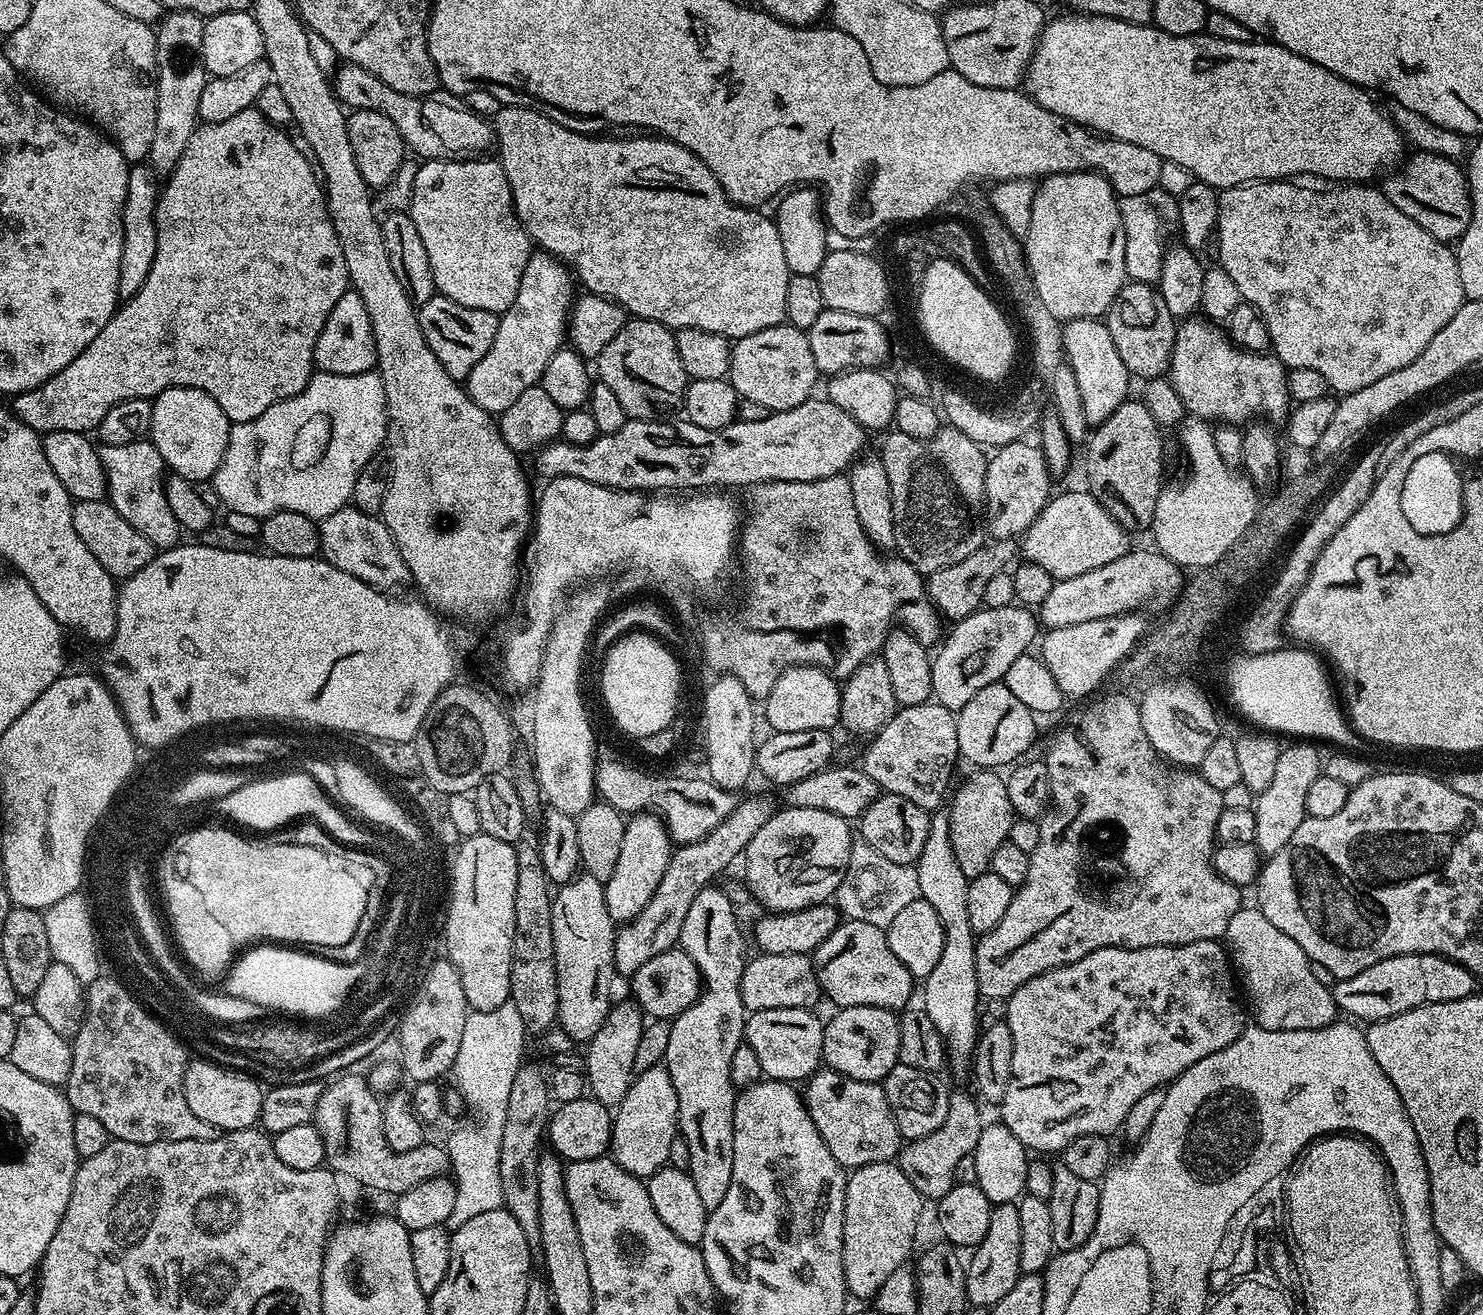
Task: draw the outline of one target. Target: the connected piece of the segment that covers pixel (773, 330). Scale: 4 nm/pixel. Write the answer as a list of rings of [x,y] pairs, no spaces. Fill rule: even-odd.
[[[787,322],[769,328],[757,327],[754,334],[743,336],[733,343],[726,379],[732,383],[740,400],[758,402],[758,406],[766,406],[769,412],[785,412],[794,406],[802,406],[802,402],[813,399],[815,392],[812,391],[815,390],[818,379],[807,331]]]

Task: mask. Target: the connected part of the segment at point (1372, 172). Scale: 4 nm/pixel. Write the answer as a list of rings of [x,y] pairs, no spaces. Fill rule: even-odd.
[[[1067,15],[1060,16],[1057,20],[1049,19],[1040,34],[1036,52],[1028,64],[1027,73],[1022,81],[1032,100],[1038,102],[1038,106],[1046,106],[1046,110],[1054,110],[1054,114],[1062,114],[1062,118],[1073,120],[1075,124],[1080,124],[1093,133],[1122,142],[1134,142],[1134,146],[1146,146],[1146,150],[1154,150],[1154,154],[1158,154],[1161,160],[1169,165],[1177,164],[1178,167],[1185,168],[1192,178],[1199,183],[1209,184],[1211,188],[1223,190],[1239,184],[1251,184],[1257,180],[1300,178],[1303,177],[1300,176],[1303,172],[1308,176],[1321,176],[1324,179],[1321,181],[1324,182],[1372,182],[1383,168],[1395,169],[1405,155],[1404,137],[1397,130],[1391,115],[1385,109],[1383,112],[1372,101],[1371,91],[1359,88],[1357,84],[1351,84],[1346,78],[1286,50],[1281,44],[1230,42],[1207,34],[1175,36],[1166,34],[1161,28],[1152,24],[1131,24],[1105,16]]]

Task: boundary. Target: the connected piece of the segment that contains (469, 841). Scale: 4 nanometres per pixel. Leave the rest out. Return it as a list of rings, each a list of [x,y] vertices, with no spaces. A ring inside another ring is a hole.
[[[483,834],[469,836],[457,847],[442,944],[448,947],[447,959],[458,970],[458,978],[462,978],[462,994],[466,994],[466,1002],[473,1012],[492,1011],[510,1000],[512,936],[515,934],[514,890],[517,879],[515,847],[502,842],[502,838],[490,838]]]

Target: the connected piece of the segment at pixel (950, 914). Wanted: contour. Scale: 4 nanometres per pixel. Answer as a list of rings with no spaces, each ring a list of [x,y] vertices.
[[[936,810],[930,816],[932,825],[926,834],[926,846],[922,846],[922,854],[915,863],[918,870],[918,886],[920,899],[934,906],[934,914],[942,922],[944,945],[942,958],[938,958],[934,970],[923,977],[924,1004],[922,1010],[934,1022],[938,1034],[944,1040],[944,1047],[950,1057],[950,1068],[956,1072],[967,1073],[970,1068],[970,1057],[976,1049],[976,1011],[982,1005],[982,997],[978,990],[978,974],[976,973],[976,941],[977,933],[970,926],[970,906],[968,905],[969,878],[962,872],[955,861],[953,847],[950,844],[950,826],[948,813]]]

